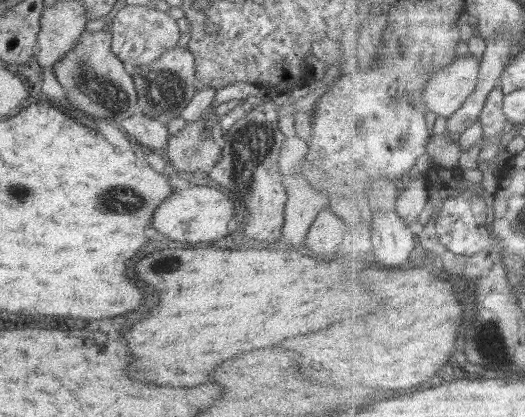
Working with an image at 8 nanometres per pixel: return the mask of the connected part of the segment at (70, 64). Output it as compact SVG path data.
M83 34L79 46L73 46L52 66L59 84L65 89L65 100L85 113L109 118L119 124L139 111L137 95L129 67L113 54L111 34Z

